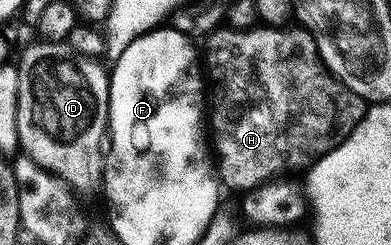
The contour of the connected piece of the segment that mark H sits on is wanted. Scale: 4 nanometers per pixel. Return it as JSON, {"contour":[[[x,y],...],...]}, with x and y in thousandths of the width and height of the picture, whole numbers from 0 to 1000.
{"contour":[[[655,98],[627,122],[563,114],[542,122],[537,139],[527,143],[524,171],[529,171],[524,302],[535,322],[537,347],[540,335],[550,347],[550,437],[545,437],[542,449],[537,437],[535,449],[535,547],[545,567],[545,629],[555,649],[560,735],[578,771],[583,759],[591,776],[629,784],[652,771],[657,759],[670,759],[675,743],[691,743],[711,731],[716,718],[742,714],[734,710],[742,694],[783,698],[788,686],[803,678],[818,645],[831,641],[844,612],[872,592],[877,576],[898,551],[903,522],[913,522],[918,494],[939,469],[944,445],[941,420],[931,416],[923,392],[913,392],[913,376],[903,376],[890,359],[890,351],[826,257],[826,237],[816,220],[816,200],[801,163],[801,147],[790,127],[777,122],[775,110],[762,98],[744,98],[731,114],[685,106],[680,98]]]}

